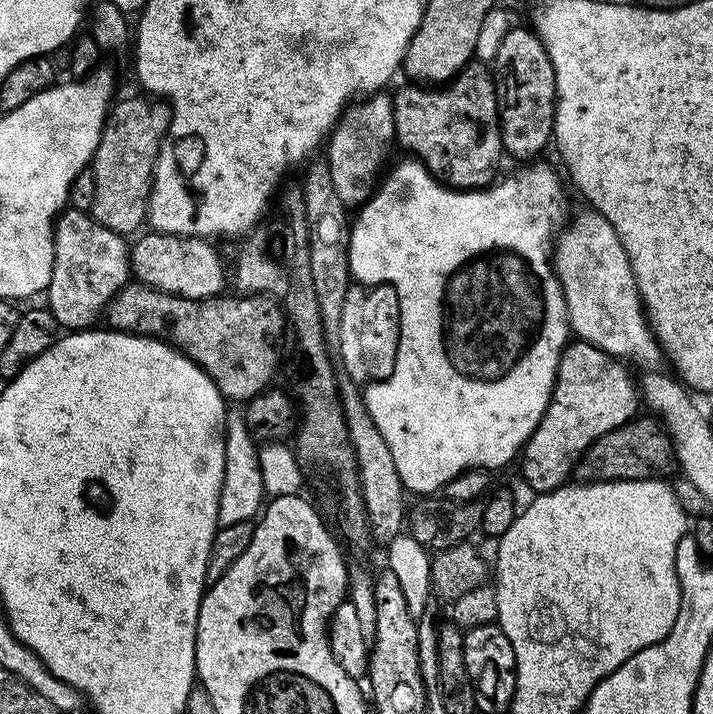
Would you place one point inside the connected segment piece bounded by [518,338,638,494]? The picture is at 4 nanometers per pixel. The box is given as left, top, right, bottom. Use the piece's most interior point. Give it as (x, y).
(594, 394)

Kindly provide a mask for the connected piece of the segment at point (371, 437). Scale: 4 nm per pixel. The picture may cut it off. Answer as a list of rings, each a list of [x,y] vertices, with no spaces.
[[[340,380],[340,401],[346,418],[346,430],[350,434],[350,442],[356,451],[356,469],[362,490],[362,502],[368,515],[368,531],[373,541],[381,540],[381,545],[388,545],[395,536],[401,535],[406,528],[406,489],[400,481],[398,466],[394,466],[394,458],[390,455],[390,446],[386,446],[386,438],[382,438],[378,426],[374,426],[374,418],[370,410],[366,410],[363,391],[351,380]]]

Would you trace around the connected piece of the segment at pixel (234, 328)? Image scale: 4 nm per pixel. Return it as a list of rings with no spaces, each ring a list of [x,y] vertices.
[[[129,282],[117,290],[102,316],[108,319],[109,329],[129,332],[131,336],[150,336],[180,349],[212,379],[225,401],[247,402],[273,383],[280,364],[280,335],[285,335],[286,317],[271,296],[228,295],[195,300]]]

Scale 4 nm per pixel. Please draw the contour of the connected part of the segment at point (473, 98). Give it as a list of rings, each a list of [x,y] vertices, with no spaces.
[[[473,62],[443,86],[408,86],[395,93],[392,102],[392,121],[396,131],[394,140],[405,148],[409,157],[423,164],[441,184],[457,190],[483,190],[497,179],[496,167],[504,152],[500,141],[500,109],[496,106],[496,81],[487,63]]]

